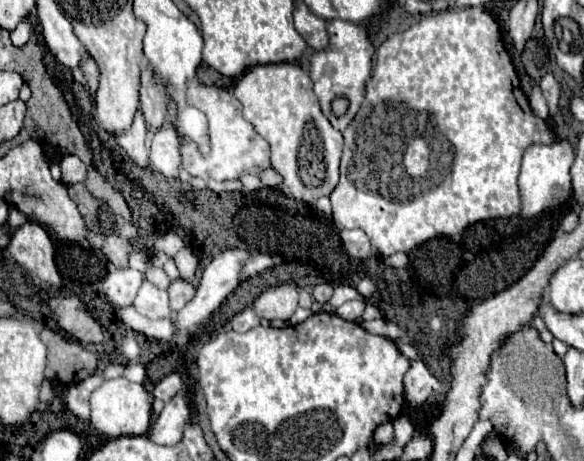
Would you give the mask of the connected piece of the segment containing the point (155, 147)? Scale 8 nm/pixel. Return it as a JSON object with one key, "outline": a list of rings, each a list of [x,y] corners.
{"outline":[[[164,124],[152,140],[150,148],[152,168],[162,172],[166,178],[182,176],[182,160],[180,160],[180,142],[170,124]]]}

